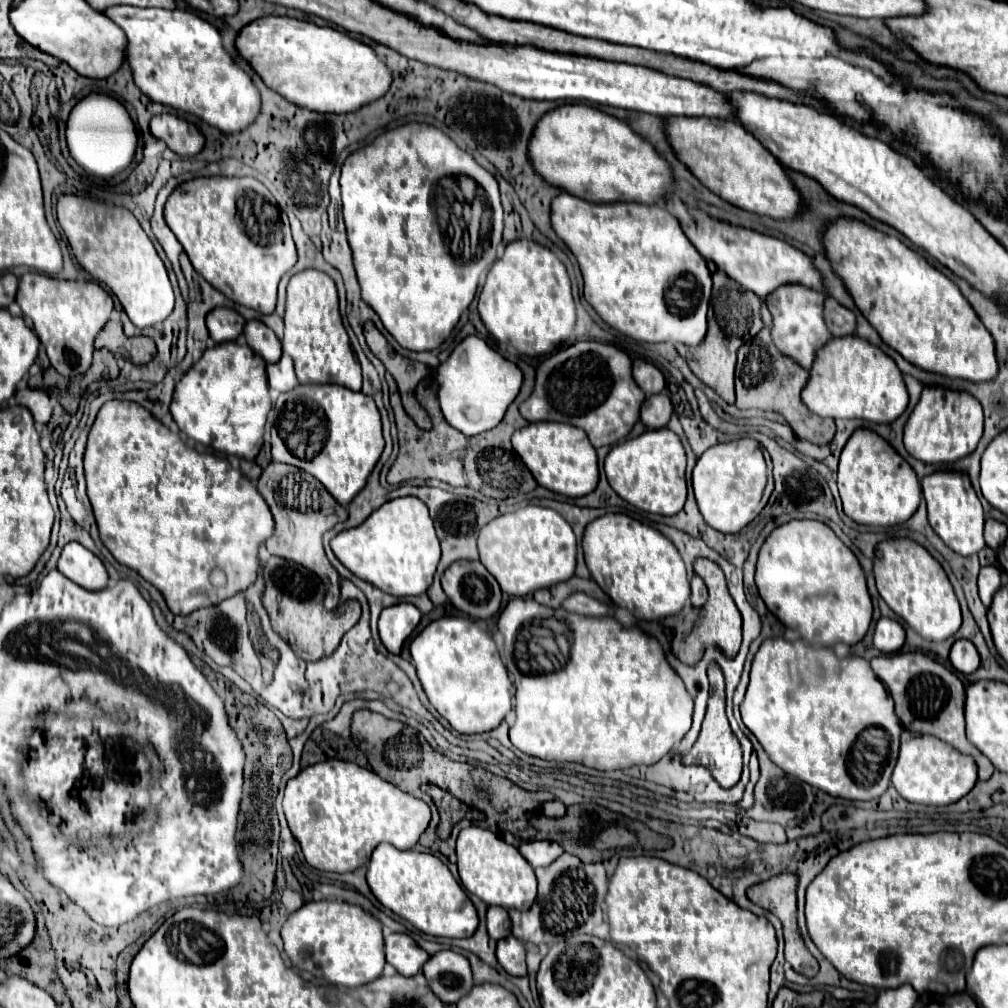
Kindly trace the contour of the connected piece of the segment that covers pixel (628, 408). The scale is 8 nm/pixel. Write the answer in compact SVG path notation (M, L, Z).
M580 340L548 356L538 366L534 392L520 404L520 414L528 422L554 420L578 426L588 434L594 448L616 444L638 422L640 406L646 399L632 378L630 356L622 352L618 356L618 352L618 348L596 340Z

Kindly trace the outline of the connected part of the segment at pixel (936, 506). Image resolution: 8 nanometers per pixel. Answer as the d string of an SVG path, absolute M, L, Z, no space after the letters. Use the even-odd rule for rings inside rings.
M936 470L934 474L922 478L922 494L928 504L928 522L948 548L962 556L970 556L978 554L986 546L982 536L984 510L966 474L958 474L952 470Z

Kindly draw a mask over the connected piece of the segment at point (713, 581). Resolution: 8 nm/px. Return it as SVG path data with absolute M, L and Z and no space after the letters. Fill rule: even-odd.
M696 558L694 572L706 582L708 600L700 608L700 616L692 624L680 622L678 616L666 618L666 624L674 630L672 650L686 664L696 664L700 660L700 656L704 654L706 646L710 646L710 644L718 644L728 656L736 656L738 648L740 648L740 642L742 642L742 618L740 618L740 612L738 612L738 608L736 608L736 604L734 604L734 600L732 600L732 596L726 588L724 572L720 568L716 568L716 564L708 558Z

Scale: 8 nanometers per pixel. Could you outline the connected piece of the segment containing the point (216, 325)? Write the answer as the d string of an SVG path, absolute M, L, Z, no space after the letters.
M216 308L208 314L206 318L208 322L208 332L210 338L220 344L220 342L228 342L228 340L236 340L242 330L244 330L244 318L242 314L238 314L236 310L230 308Z

